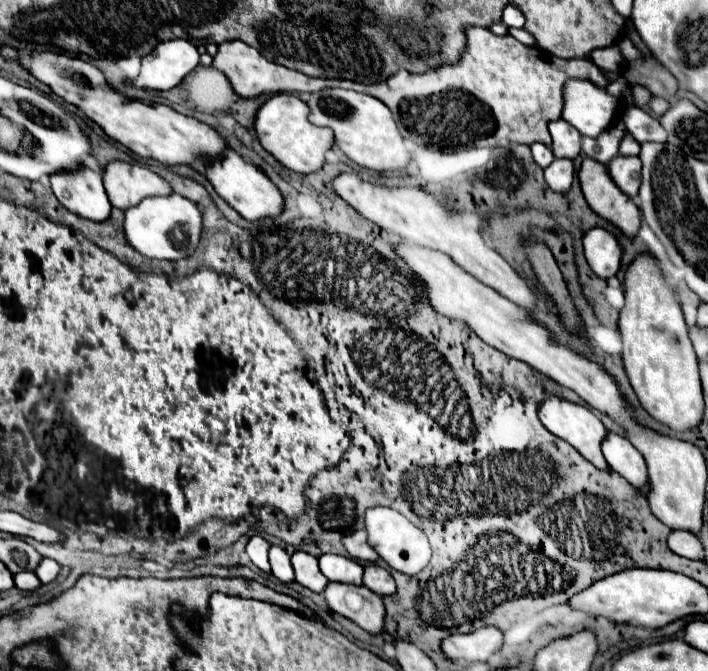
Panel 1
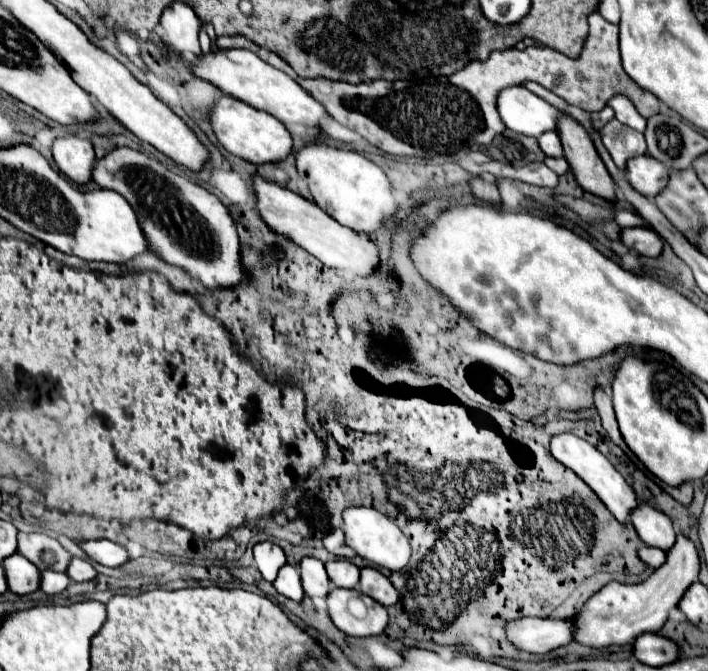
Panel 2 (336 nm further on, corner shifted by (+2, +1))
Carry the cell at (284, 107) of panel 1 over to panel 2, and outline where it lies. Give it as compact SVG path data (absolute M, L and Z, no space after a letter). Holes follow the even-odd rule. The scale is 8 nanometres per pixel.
M221 97L209 113L209 123L219 145L231 155L237 155L249 163L283 161L293 149L293 139L279 119L275 119L265 111L253 111L253 107L245 107L245 103L237 103L237 99Z

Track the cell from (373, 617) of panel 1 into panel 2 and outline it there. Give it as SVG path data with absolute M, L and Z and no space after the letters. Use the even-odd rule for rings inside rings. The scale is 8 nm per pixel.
M331 589L327 605L331 621L351 637L381 635L387 627L387 609L355 589Z

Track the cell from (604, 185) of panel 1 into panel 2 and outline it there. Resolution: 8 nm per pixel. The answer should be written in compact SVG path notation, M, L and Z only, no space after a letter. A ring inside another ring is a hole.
M563 113L557 121L557 133L563 143L565 159L569 161L577 183L587 193L593 193L607 201L615 201L613 179L607 173L585 127L571 119L567 113Z

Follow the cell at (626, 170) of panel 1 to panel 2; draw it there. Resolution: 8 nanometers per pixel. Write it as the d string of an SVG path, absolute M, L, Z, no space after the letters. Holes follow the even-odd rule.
M639 155L627 163L627 179L637 193L645 195L647 199L653 199L667 185L669 167L653 159L651 155Z

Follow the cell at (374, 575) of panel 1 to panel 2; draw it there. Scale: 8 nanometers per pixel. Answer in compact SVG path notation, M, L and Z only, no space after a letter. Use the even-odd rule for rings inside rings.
M371 567L361 569L359 591L369 595L371 599L375 599L377 603L381 603L385 607L395 605L397 599L399 599L397 589L391 585L391 581L383 573L379 573L377 569L371 569Z

